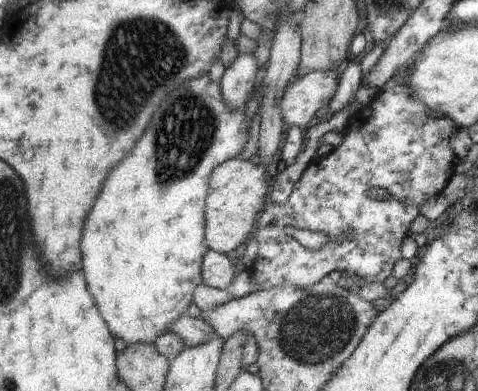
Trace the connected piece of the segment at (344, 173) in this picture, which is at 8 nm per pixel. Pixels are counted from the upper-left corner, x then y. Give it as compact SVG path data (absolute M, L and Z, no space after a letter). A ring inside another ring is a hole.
M403 67L399 68L397 72L394 72L394 76L389 78L380 87L379 94L374 96L369 103L354 113L352 122L349 123L346 129L342 132L343 141L339 146L333 148L327 156L321 156L321 158L316 155L313 156L311 162L307 164L307 169L295 184L295 189L293 190L293 194L291 194L291 198L287 200L287 204L281 206L281 204L277 204L277 202L273 202L272 199L268 200L265 208L263 208L263 212L261 212L259 218L257 218L257 226L255 226L255 231L252 235L253 238L257 238L258 255L249 270L251 278L253 278L253 281L257 284L259 290L271 289L272 287L277 286L303 286L303 288L307 288L307 286L327 278L332 271L337 271L339 273L346 272L348 275L355 274L361 282L369 283L383 283L388 277L392 276L393 264L400 259L401 242L403 238L409 234L409 224L411 224L411 221L415 220L417 215L419 215L419 206L423 206L429 198L433 198L433 196L437 196L437 194L442 194L443 188L445 188L449 178L453 174L454 165L457 163L457 158L455 157L455 154L453 154L449 145L449 137L457 127L451 122L451 120L449 120L449 118L445 118L443 114L433 112L433 110L429 110L427 106L423 106L421 102L417 102L415 98L411 98L411 94L407 92L405 82L403 82L405 74L407 74L407 72L403 70ZM371 188L382 188L387 194L389 194L389 198L387 198L387 200L373 200L373 198L367 194ZM407 198L411 200L410 204L405 204L405 202L403 202L403 200L407 200ZM287 225L299 227L302 230L310 230L311 232L325 234L325 236L327 236L327 242L325 242L319 250L309 250L305 248L297 238L285 234L283 228Z

